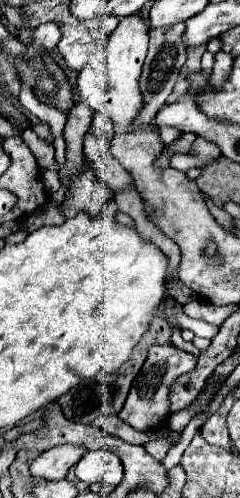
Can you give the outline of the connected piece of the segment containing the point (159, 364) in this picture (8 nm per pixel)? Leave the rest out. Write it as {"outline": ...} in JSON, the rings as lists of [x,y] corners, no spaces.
{"outline":[[[171,344],[167,346],[149,346],[149,354],[147,360],[141,368],[141,372],[137,374],[137,378],[133,380],[131,392],[127,396],[127,402],[123,406],[123,410],[119,412],[119,418],[127,424],[131,424],[137,430],[157,430],[161,428],[161,424],[167,420],[169,414],[169,388],[171,384],[185,372],[191,372],[197,364],[197,358],[189,352],[183,352]]]}

